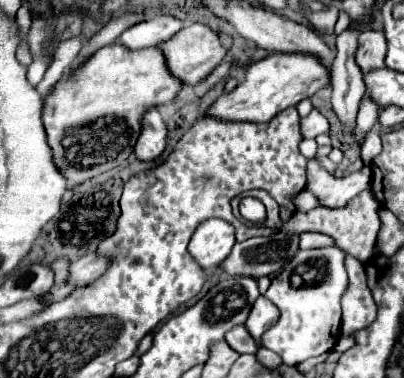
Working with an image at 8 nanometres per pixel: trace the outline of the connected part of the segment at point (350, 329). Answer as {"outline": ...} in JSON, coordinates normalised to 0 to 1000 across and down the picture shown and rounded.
{"outline":[[[861,677],[856,688],[866,757],[847,794],[847,884],[876,884],[906,868],[921,847],[931,844],[936,810],[906,757],[906,720],[901,704]]]}

